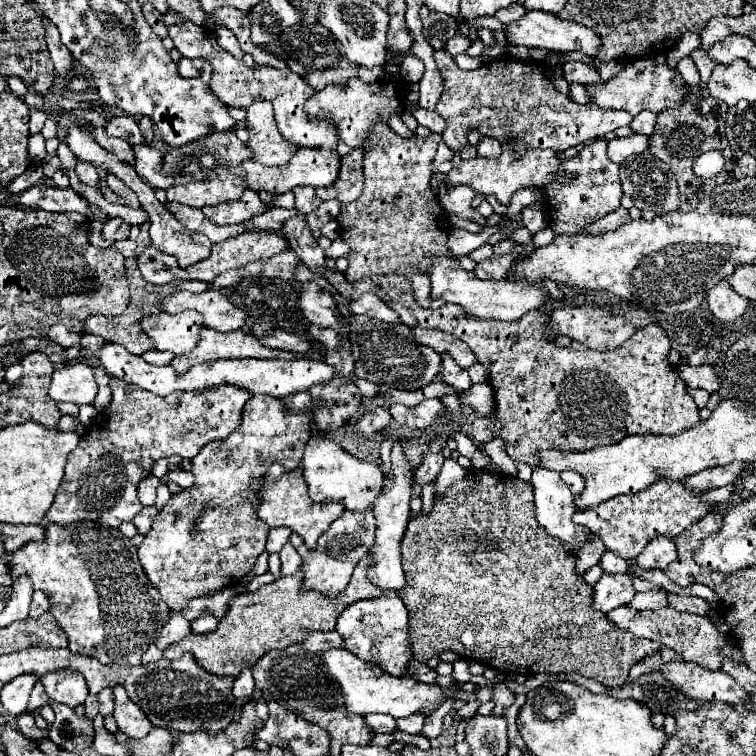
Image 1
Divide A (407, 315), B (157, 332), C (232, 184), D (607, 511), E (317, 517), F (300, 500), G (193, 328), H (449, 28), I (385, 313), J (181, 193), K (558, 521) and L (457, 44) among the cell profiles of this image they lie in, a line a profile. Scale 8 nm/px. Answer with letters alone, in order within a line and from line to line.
A
B G
C J
D
E F
H
I
K
L

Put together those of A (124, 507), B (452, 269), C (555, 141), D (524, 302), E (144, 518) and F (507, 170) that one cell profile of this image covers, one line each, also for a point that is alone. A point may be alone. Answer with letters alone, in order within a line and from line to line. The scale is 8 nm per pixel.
A
B D
C
E
F

